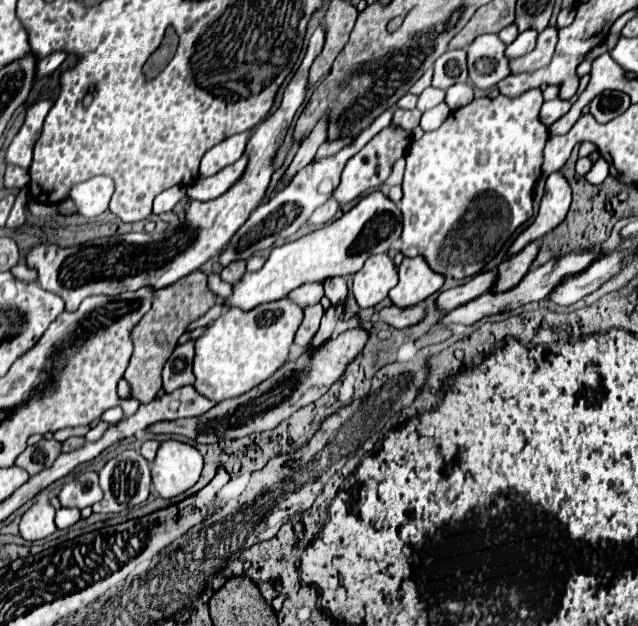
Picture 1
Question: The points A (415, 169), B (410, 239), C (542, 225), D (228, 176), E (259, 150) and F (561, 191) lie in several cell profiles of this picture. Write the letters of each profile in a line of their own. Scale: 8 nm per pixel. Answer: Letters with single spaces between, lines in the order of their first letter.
A B
C F
D
E

